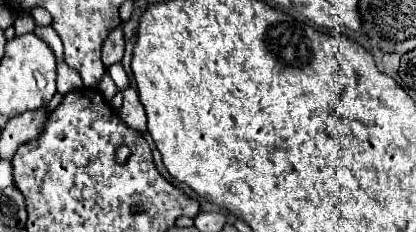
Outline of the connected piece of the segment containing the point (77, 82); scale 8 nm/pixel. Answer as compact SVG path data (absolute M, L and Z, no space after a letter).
M63 59L57 61L57 91L61 95L67 95L75 89L83 87L83 79L79 73L75 73L67 63L63 63Z

